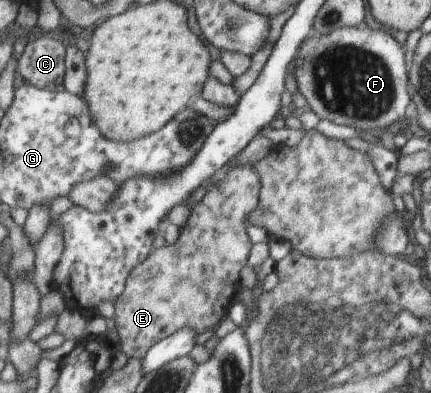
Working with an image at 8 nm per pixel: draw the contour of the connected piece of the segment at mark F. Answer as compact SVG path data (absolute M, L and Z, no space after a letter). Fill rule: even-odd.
M358 26L341 28L329 34L313 33L299 48L294 58L293 70L298 91L305 96L311 110L320 119L327 119L335 124L359 128L361 131L383 130L385 126L401 120L411 102L409 82L405 70L405 54L394 34L384 28Z

